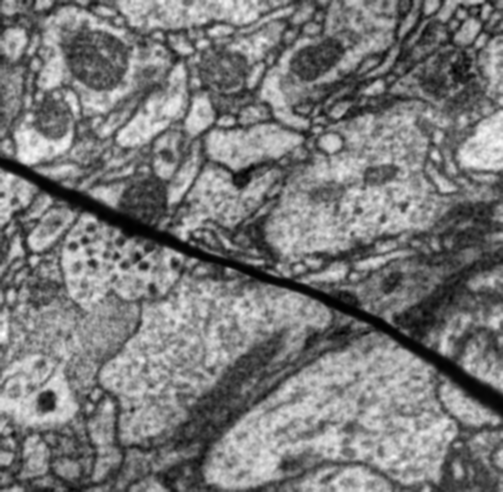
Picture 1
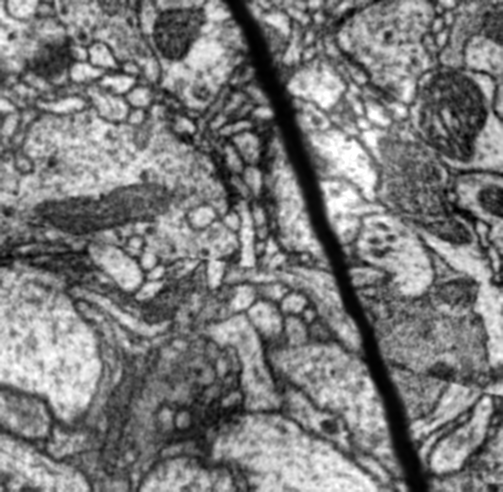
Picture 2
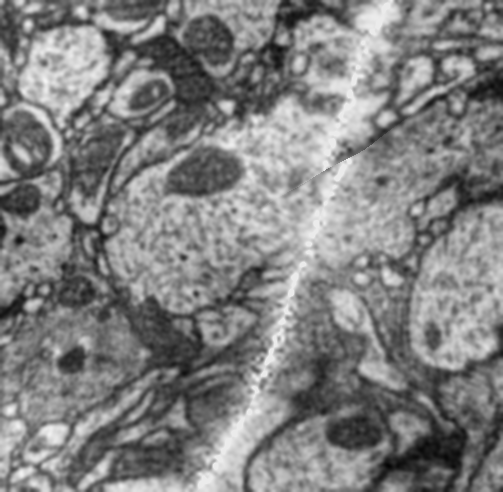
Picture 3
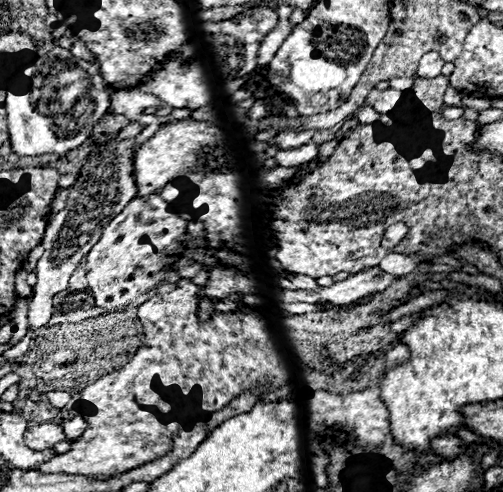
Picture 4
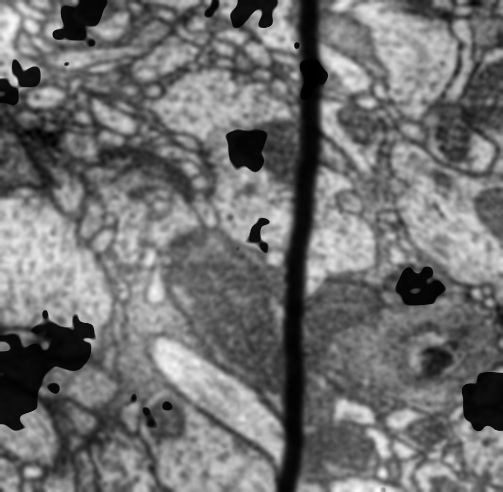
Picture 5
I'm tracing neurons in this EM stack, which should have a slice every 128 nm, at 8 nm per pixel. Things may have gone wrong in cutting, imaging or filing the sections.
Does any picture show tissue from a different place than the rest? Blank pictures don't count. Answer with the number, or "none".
none

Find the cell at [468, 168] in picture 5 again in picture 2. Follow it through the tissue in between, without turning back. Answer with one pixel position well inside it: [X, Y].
[480, 141]

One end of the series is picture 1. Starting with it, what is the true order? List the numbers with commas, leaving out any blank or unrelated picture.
1, 4, 2, 3, 5

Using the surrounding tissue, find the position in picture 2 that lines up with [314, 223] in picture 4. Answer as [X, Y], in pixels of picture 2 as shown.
[206, 201]

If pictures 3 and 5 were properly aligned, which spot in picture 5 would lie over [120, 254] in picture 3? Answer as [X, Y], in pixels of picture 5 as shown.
[344, 238]

